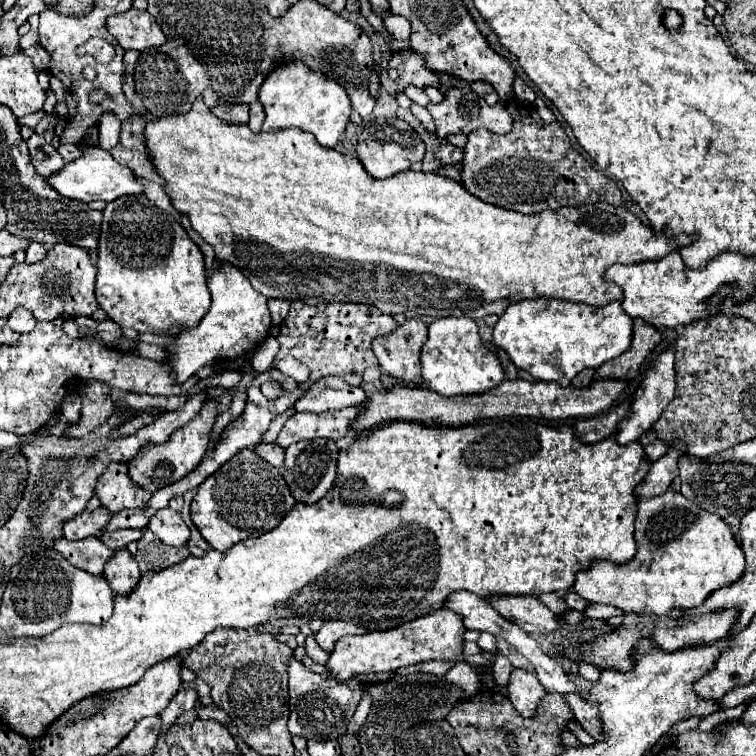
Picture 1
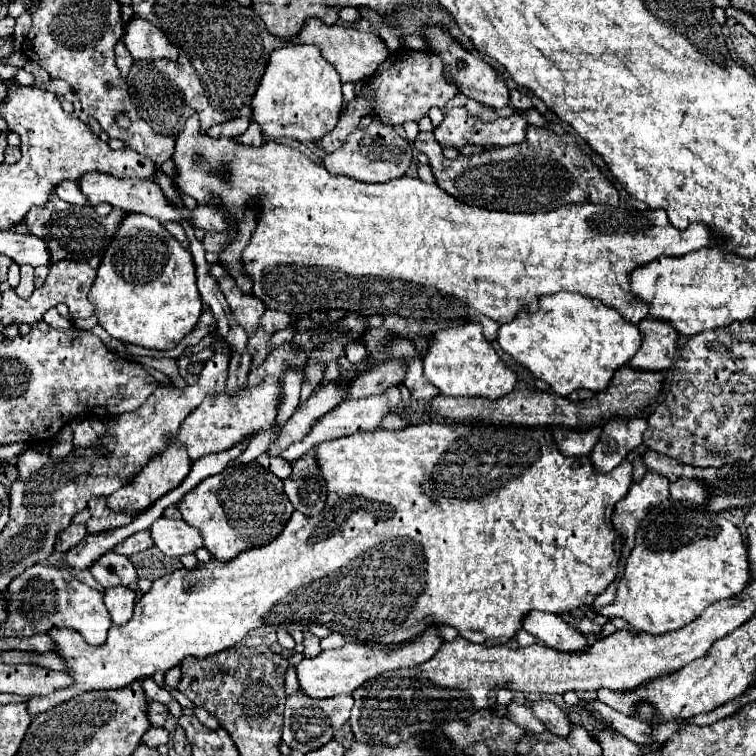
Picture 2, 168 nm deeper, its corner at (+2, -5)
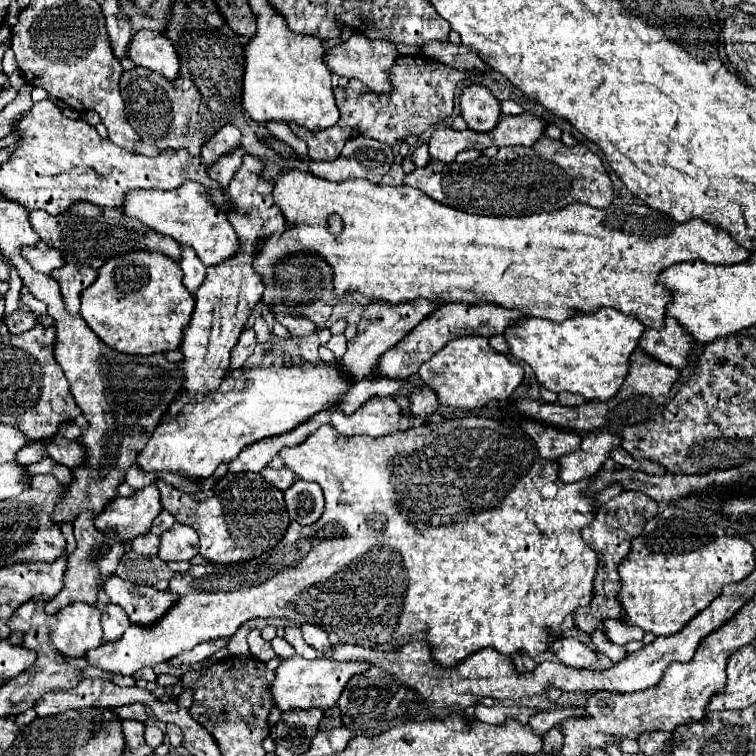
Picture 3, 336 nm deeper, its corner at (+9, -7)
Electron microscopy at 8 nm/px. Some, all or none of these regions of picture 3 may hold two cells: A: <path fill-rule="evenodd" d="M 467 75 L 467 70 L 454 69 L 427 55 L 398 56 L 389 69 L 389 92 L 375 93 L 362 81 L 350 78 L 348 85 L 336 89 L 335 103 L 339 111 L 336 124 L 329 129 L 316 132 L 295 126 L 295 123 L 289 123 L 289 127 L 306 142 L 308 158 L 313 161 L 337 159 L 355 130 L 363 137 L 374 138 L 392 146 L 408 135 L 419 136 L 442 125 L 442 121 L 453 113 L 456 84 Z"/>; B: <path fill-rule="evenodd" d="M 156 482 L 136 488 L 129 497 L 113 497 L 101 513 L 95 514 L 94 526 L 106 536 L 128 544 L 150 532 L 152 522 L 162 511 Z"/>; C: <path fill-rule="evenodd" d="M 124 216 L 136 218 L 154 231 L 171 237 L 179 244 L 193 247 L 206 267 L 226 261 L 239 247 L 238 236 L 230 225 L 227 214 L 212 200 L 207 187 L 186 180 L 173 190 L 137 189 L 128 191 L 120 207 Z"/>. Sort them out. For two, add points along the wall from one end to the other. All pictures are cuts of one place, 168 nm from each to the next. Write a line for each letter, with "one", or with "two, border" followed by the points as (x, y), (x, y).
A: one
B: one
C: one

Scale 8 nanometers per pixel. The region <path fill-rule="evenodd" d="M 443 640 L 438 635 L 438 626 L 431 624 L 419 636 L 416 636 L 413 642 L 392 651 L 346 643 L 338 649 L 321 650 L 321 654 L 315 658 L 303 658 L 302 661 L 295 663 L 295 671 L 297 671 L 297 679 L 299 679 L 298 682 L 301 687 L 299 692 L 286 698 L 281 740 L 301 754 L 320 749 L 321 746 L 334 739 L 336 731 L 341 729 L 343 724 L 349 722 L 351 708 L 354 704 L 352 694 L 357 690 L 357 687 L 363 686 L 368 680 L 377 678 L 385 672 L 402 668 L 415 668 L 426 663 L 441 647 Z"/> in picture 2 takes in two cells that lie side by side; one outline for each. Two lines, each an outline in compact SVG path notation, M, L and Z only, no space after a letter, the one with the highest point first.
M431 624L414 638L413 642L401 648L384 651L361 644L343 644L338 649L321 650L315 658L303 658L295 663L295 671L300 692L314 699L327 699L336 695L354 694L357 687L363 686L368 680L377 678L385 672L402 668L415 668L429 661L435 655L441 643L438 626Z
M296 692L286 698L281 740L301 754L313 752L334 739L336 731L349 722L354 699L352 694L336 695L327 699L314 699Z

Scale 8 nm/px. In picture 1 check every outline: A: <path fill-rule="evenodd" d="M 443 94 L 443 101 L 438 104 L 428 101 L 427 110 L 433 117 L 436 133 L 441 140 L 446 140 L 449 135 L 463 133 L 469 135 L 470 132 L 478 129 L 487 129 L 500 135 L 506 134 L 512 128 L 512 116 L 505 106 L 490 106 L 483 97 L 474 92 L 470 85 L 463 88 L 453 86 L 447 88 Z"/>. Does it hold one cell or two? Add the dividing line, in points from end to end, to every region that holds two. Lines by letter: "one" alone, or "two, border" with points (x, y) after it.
A: one

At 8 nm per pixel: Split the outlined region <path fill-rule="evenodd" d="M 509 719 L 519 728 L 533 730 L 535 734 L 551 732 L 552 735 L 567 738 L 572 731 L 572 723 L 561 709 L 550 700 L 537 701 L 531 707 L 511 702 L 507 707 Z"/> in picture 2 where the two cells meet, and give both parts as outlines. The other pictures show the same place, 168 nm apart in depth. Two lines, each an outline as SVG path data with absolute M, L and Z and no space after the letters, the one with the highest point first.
M550 700L537 701L530 707L537 719L544 723L552 735L567 738L572 731L572 723L561 709L557 708Z
M511 702L507 707L509 712L509 719L517 724L519 728L533 730L535 734L548 732L544 723L535 717L533 710L525 704Z

